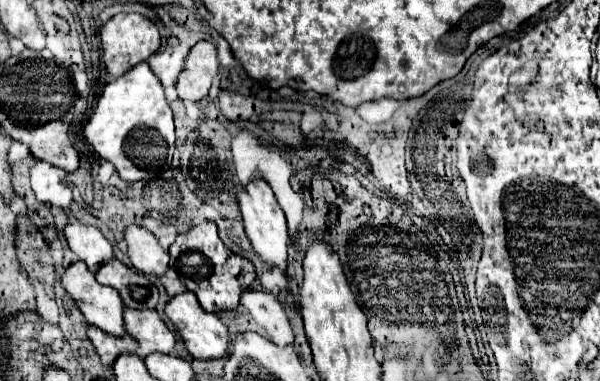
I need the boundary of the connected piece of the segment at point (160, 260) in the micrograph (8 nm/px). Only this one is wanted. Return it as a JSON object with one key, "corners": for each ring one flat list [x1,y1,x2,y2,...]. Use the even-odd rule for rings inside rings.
{"corners":[[127,225,125,227,125,241,127,241,127,255,137,271,145,275,163,275,169,267,167,251,157,243,151,231,141,225]]}

